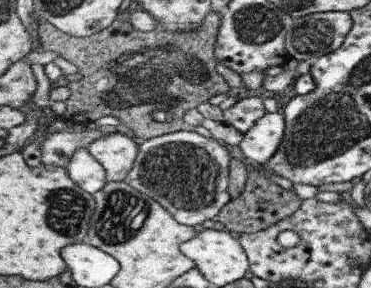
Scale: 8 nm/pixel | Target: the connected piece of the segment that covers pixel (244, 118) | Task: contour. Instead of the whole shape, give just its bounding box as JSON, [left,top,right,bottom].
[222,97,266,133]

